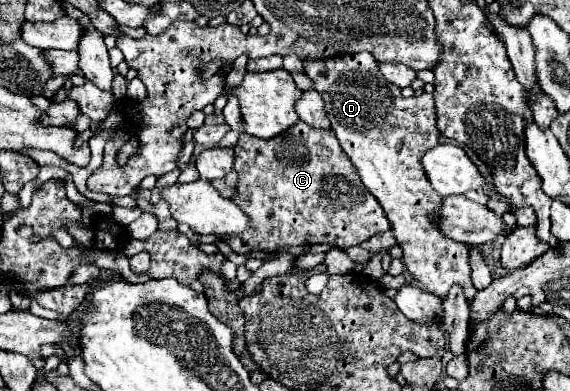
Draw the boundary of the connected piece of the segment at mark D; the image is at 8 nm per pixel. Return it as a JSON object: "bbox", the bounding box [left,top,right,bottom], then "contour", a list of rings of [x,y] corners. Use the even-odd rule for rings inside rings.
{"bbox":[304,52,478,304],"contour":[[[368,52],[328,60],[306,60],[304,68],[306,76],[314,82],[314,90],[318,90],[326,102],[326,114],[342,150],[356,166],[362,184],[384,208],[392,232],[404,250],[402,260],[412,278],[438,298],[446,298],[452,286],[460,286],[470,304],[478,290],[472,284],[468,246],[440,234],[434,222],[438,222],[436,210],[440,210],[444,196],[432,190],[420,166],[420,158],[428,148],[436,146],[440,138],[432,94],[424,92],[404,98],[398,86],[382,78],[378,62]]]}

